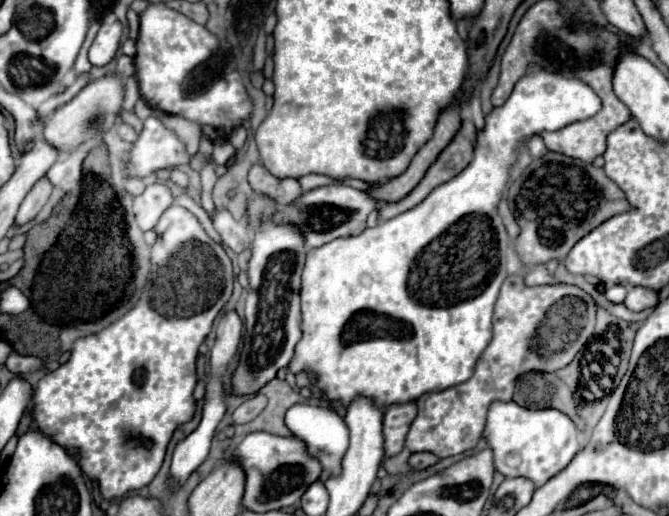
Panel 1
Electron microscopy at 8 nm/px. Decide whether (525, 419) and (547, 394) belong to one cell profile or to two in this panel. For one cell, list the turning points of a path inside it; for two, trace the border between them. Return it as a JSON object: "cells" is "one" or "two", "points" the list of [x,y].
{"cells":"two","points":[[514,400],[520,406],[526,407],[527,409],[555,408],[556,410],[562,411],[576,423],[576,426],[580,429],[581,432]]}

